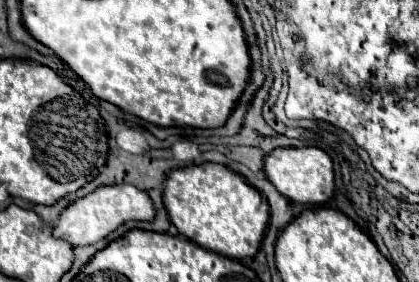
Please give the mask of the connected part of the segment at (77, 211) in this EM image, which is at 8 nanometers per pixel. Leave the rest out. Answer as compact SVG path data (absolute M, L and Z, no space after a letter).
M130 183L108 185L108 187L98 187L90 195L76 199L72 205L68 205L62 211L60 219L56 221L54 233L60 239L72 243L74 247L92 245L104 239L106 235L110 235L112 231L116 231L126 221L152 221L154 217L156 217L156 211L154 211L152 199L148 197L148 191L142 191Z

